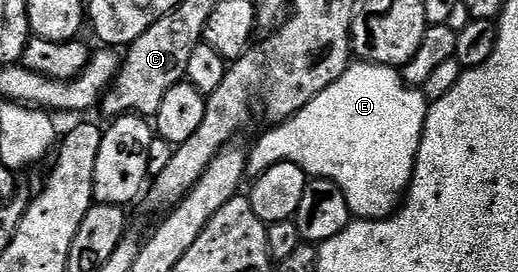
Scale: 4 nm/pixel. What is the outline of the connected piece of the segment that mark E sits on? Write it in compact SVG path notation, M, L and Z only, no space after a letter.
M357 60L346 68L343 76L339 76L339 80L335 80L335 84L331 84L326 90L319 92L319 96L315 96L315 100L311 100L311 104L307 104L302 108L295 117L287 118L284 122L269 128L269 131L254 146L251 146L249 150L249 163L247 164L245 173L250 179L256 180L259 176L263 176L263 172L267 172L267 168L271 168L280 162L290 162L298 166L300 170L304 170L306 175L313 178L326 178L334 182L343 192L343 196L347 196L349 213L354 219L387 218L401 205L413 179L419 144L423 136L423 128L425 127L426 113L427 99L424 93L420 89L407 85L400 69L391 66L375 66L372 62Z

